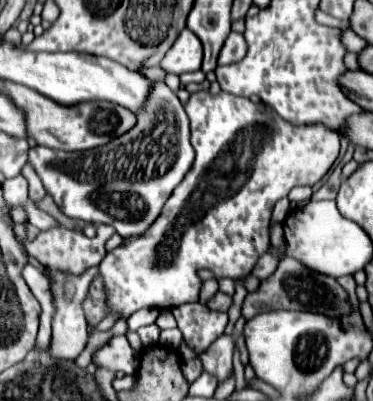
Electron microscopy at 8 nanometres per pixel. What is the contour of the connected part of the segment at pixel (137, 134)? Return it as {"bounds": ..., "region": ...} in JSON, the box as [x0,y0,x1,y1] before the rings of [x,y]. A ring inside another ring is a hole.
{"bounds":[28,80,194,238],"region":[[[164,80],[152,82],[152,94],[148,94],[144,110],[136,116],[138,122],[132,130],[94,150],[62,152],[32,146],[28,154],[28,162],[34,166],[46,192],[52,194],[66,216],[110,224],[122,238],[140,236],[148,230],[194,162],[188,116]]]}

